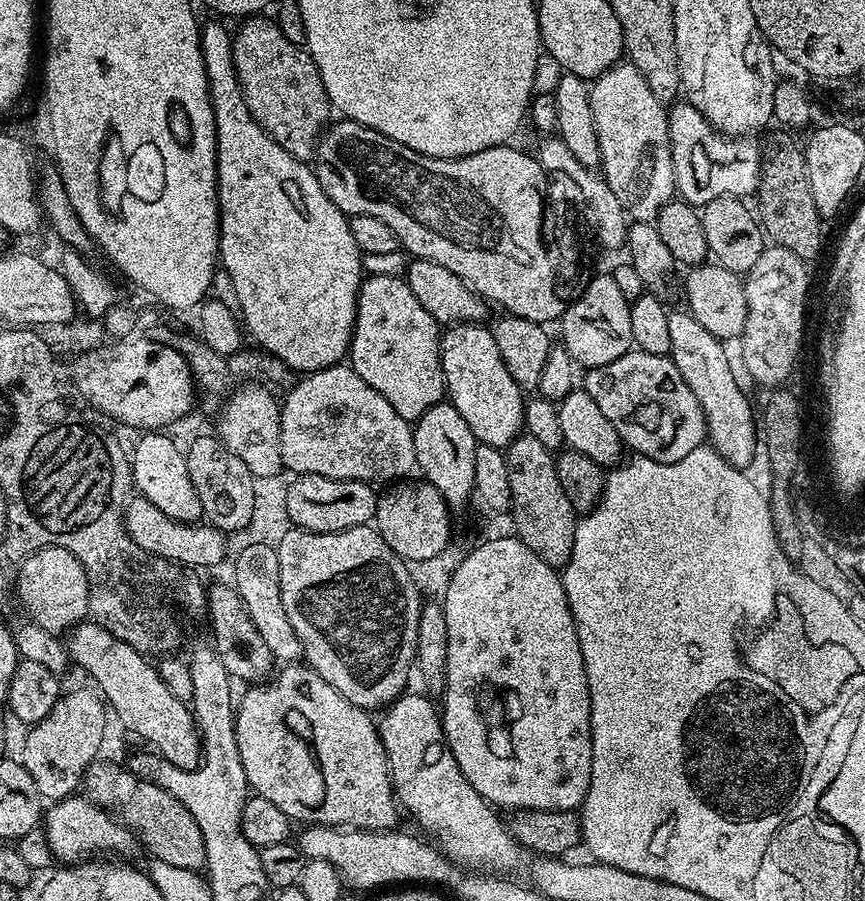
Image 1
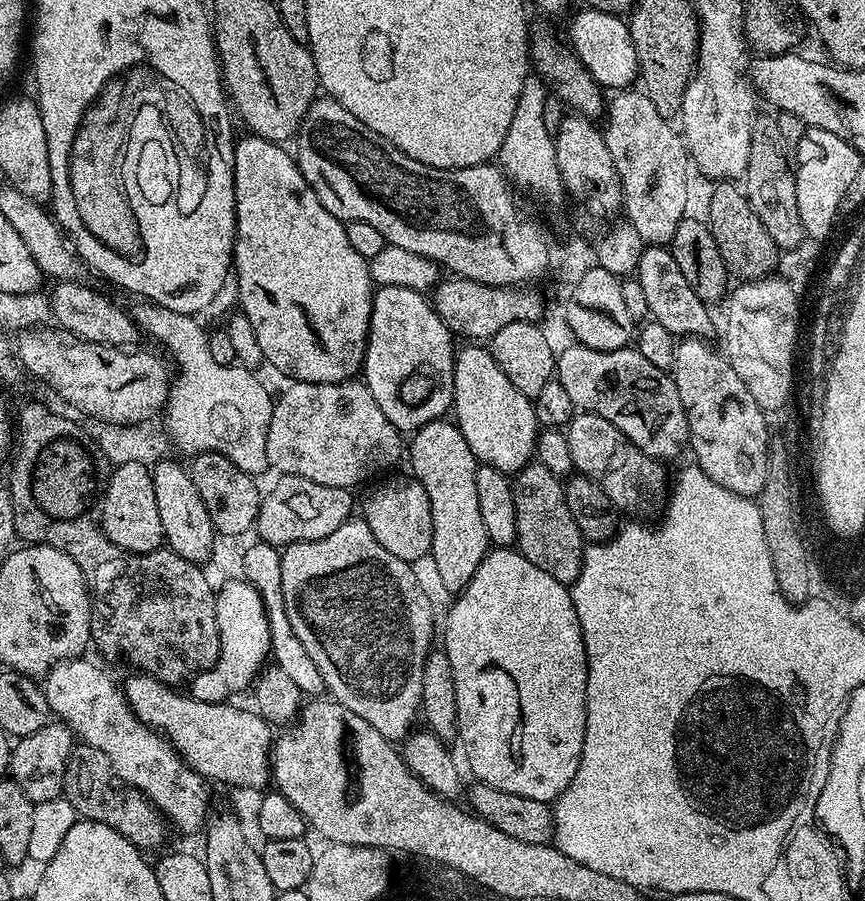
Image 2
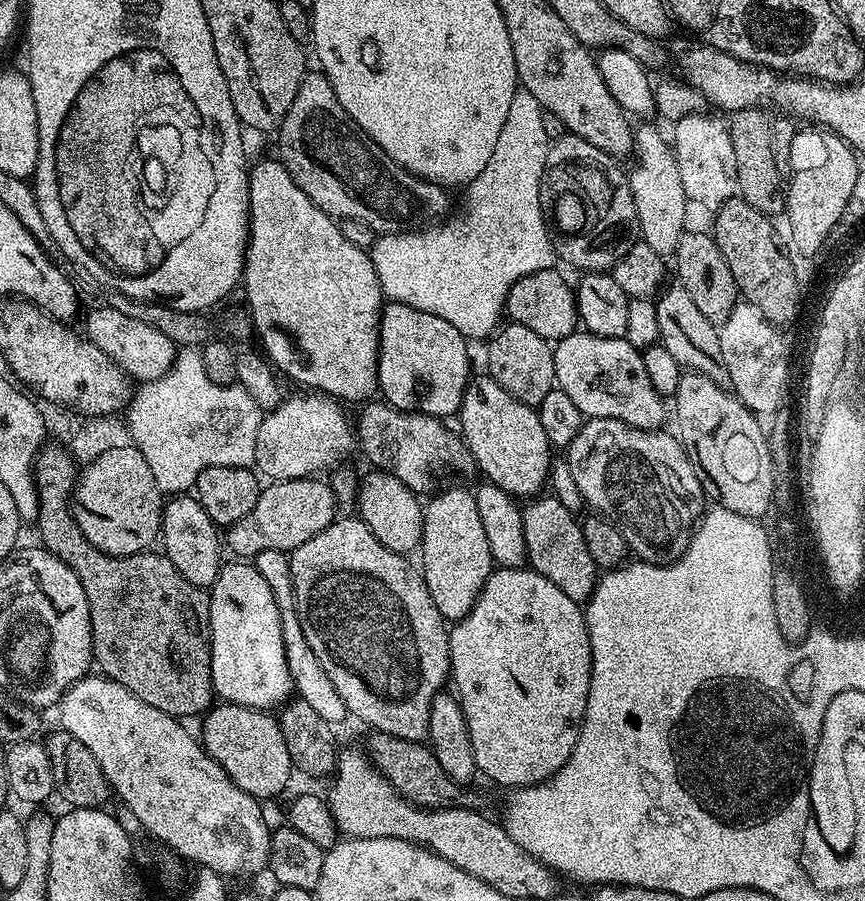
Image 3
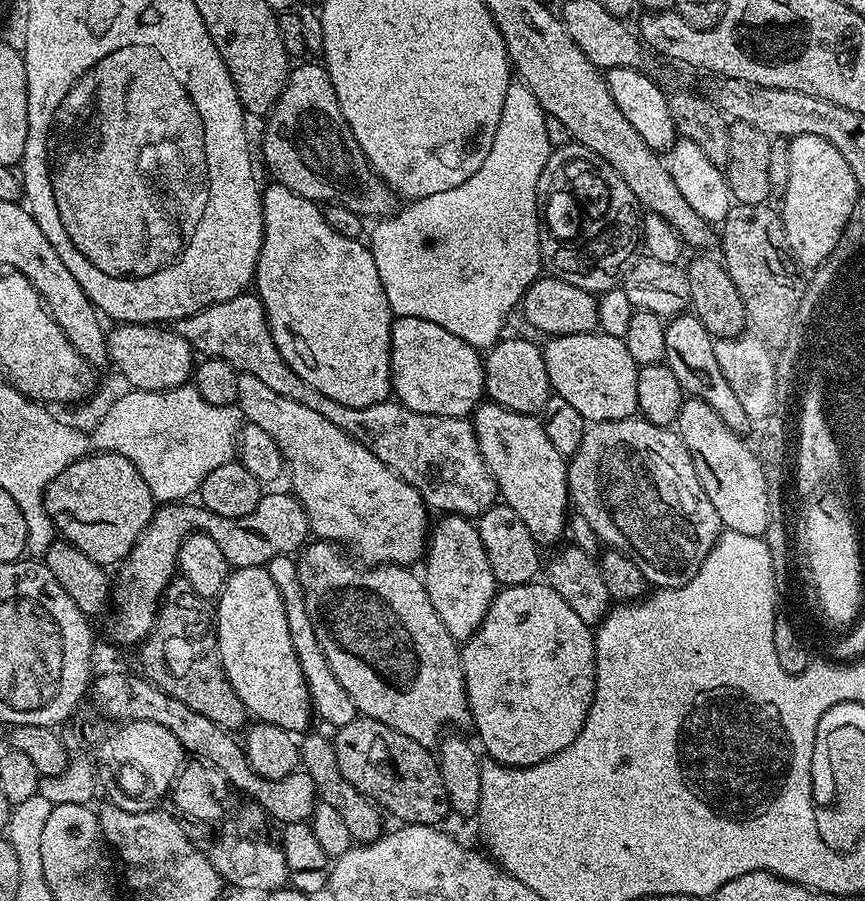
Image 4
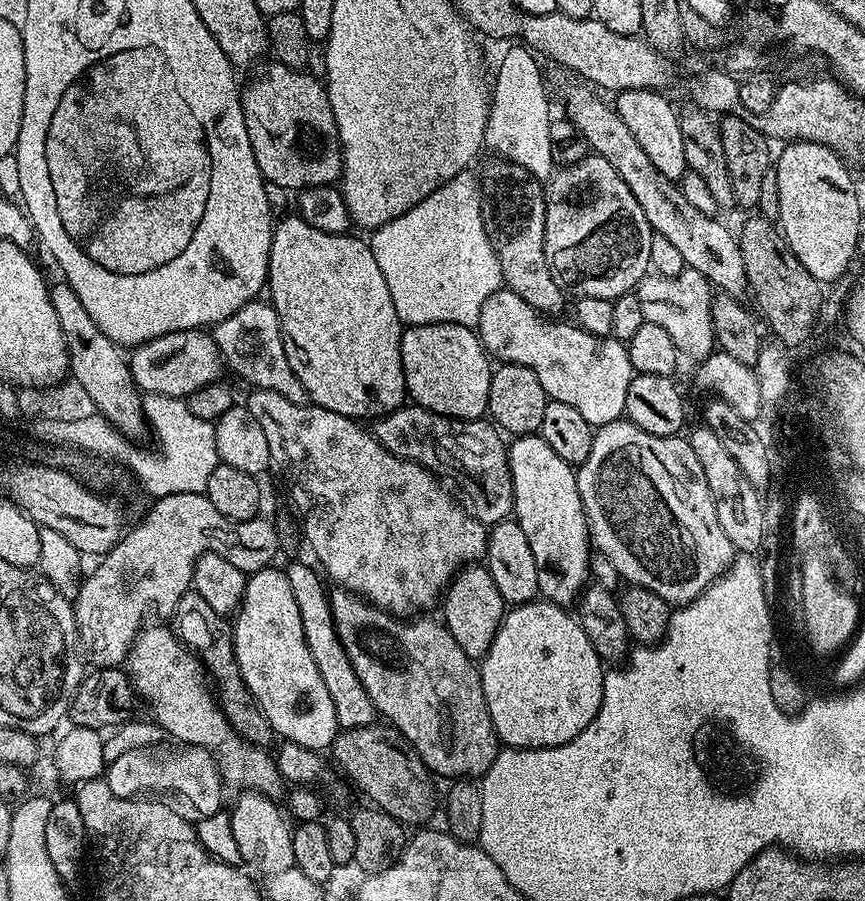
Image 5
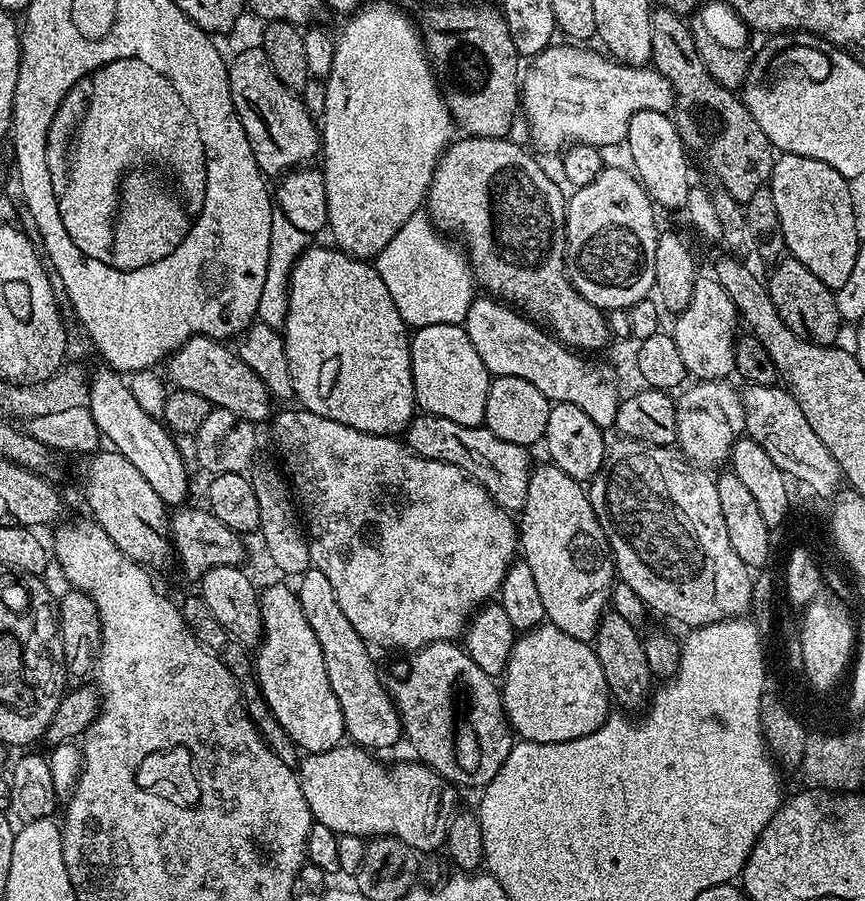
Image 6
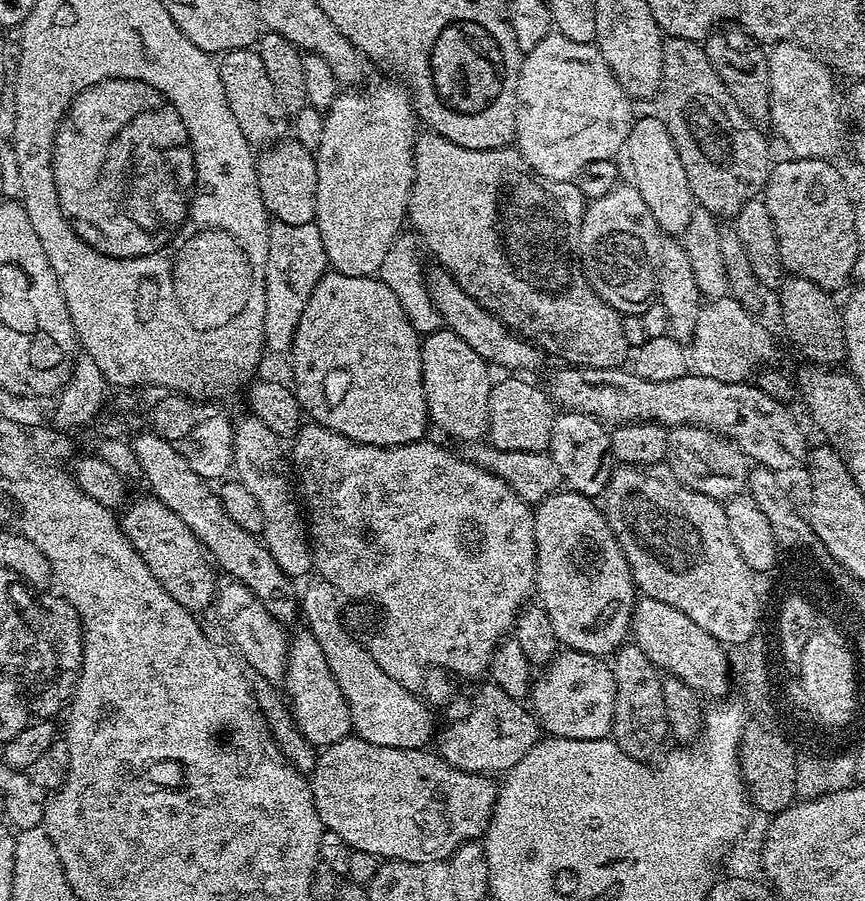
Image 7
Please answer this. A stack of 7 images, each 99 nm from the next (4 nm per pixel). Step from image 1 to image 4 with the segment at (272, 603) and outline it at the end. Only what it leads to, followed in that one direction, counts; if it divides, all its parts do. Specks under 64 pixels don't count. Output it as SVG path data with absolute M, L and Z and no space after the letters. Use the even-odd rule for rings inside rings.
M291 555L270 558L266 567L270 578L274 578L274 584L282 594L282 602L286 606L286 626L290 626L290 642L294 642L294 654L298 654L298 662L302 666L308 689L312 694L315 713L319 719L321 716L326 723L332 724L333 729L346 726L358 716L358 713L354 702L350 702L350 694L346 694L346 690L342 688L342 682L338 682L338 678L334 676L334 670L330 668L330 662L326 660L322 646L318 644L318 634L314 632L314 622L310 622L306 598L302 594L296 560Z

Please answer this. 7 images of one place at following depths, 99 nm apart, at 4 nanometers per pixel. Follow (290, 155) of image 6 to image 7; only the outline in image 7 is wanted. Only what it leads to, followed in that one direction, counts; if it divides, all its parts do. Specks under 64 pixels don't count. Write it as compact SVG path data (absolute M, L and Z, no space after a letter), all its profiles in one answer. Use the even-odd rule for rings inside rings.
M235 48L234 51L225 52L219 57L218 67L222 90L226 90L226 102L248 143L253 146L267 146L285 139L290 132L290 116L279 100L279 94L262 64L259 51Z

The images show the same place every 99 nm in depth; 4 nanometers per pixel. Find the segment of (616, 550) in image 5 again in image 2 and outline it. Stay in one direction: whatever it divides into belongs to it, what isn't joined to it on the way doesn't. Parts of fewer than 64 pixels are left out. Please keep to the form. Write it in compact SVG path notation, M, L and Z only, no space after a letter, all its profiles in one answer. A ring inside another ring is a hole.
M577 411L566 429L568 441L570 442L570 458L574 458L574 469L579 475L597 480L606 492L606 498L621 513L624 512L652 512L656 504L663 505L666 500L666 493L669 491L669 481L664 481L665 465L652 456L647 456L634 442L630 442L606 418L599 416L597 412Z

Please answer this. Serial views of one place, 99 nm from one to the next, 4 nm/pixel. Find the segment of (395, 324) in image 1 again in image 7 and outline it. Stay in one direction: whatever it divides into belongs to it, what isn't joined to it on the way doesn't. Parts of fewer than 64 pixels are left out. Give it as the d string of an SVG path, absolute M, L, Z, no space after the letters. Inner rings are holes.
M441 326L437 332L427 333L420 345L422 354L422 382L426 390L428 418L448 436L463 442L480 442L488 435L490 390L494 383L490 365L485 362L458 334Z

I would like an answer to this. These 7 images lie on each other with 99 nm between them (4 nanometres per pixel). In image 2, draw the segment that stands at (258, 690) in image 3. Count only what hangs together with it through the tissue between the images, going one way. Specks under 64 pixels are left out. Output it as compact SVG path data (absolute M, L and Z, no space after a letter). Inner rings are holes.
M225 579L216 592L220 657L211 668L193 675L190 680L191 696L196 700L211 704L227 701L231 697L228 696L231 692L240 692L243 688L251 689L254 678L260 675L272 651L268 612L262 604L260 591L248 580L232 579L236 580Z

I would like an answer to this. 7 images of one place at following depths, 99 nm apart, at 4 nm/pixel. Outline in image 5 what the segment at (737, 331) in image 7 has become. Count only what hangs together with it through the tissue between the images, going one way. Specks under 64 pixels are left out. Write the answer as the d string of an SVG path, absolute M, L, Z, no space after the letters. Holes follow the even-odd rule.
M685 266L676 276L662 276L649 274L636 285L634 289L638 302L642 302L642 312L645 321L657 324L674 338L676 351L685 357L693 356L696 362L703 361L704 357L711 356L716 344L716 334L712 329L712 302L714 289L708 279L698 270Z

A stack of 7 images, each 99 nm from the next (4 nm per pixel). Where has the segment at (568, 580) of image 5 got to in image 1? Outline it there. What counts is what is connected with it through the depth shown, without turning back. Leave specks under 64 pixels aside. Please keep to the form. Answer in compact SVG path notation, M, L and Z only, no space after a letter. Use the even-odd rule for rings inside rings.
M483 323L453 324L441 335L440 361L447 399L466 418L477 442L504 450L521 435L526 396L510 378L491 331Z

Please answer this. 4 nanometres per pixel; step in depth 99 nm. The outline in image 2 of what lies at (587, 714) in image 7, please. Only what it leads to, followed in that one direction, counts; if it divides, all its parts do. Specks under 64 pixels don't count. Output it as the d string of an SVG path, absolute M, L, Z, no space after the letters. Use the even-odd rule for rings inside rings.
M496 546L480 561L474 578L459 592L448 612L448 621L444 624L442 647L450 658L450 670L454 670L454 691L458 694L458 733L459 743L464 743L464 752L468 755L468 768L475 779L497 787L509 794L522 795L524 798L537 799L538 802L555 802L570 786L574 774L578 774L578 762L582 762L582 742L586 738L586 686L588 685L588 655L574 610L574 602L569 585L550 578L546 570L538 570L519 550L508 546Z

